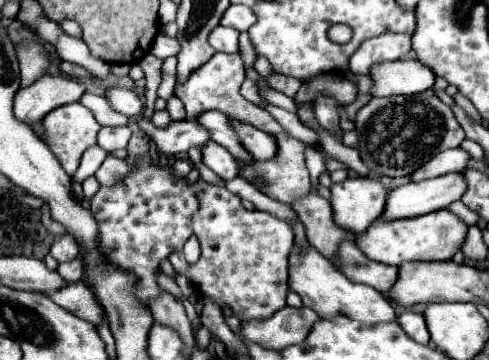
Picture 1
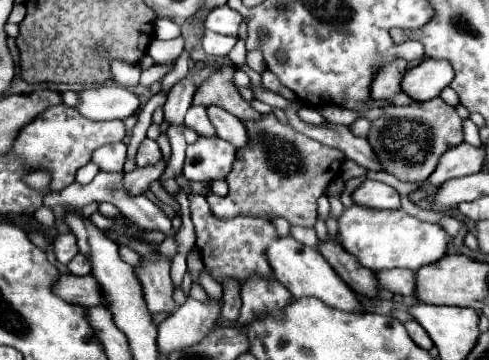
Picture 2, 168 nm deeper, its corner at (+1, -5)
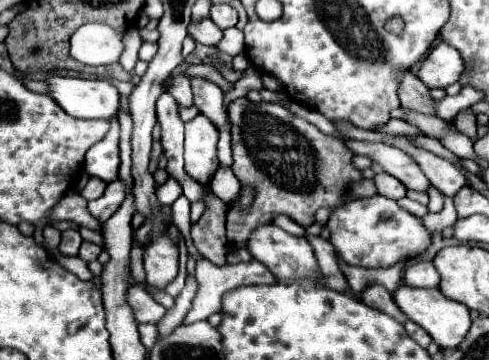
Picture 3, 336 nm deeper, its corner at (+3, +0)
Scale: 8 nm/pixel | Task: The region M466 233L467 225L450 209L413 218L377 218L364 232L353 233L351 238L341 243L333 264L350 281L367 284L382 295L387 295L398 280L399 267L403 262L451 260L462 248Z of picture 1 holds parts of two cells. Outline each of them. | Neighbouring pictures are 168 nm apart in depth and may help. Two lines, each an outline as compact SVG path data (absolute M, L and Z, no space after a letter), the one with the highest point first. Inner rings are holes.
M443 209L413 218L392 220L377 218L364 232L351 234L351 238L373 262L400 267L403 262L410 261L443 262L451 260L462 248L466 233L465 222L450 209Z
M352 238L341 243L333 264L343 271L350 281L372 286L372 289L382 295L387 295L398 280L399 266L373 262Z

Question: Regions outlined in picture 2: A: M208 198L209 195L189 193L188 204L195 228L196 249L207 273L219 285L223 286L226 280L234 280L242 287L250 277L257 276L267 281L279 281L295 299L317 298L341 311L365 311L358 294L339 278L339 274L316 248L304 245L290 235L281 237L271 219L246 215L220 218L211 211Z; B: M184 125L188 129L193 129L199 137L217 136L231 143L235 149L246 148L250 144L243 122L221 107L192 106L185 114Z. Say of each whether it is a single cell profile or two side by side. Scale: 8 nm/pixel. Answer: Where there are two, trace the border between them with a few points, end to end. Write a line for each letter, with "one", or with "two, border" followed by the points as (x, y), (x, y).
A: two, border (281, 237), (276, 239), (266, 249), (268, 264), (276, 280)
B: two, border (206, 107), (206, 113), (215, 129), (216, 135)

